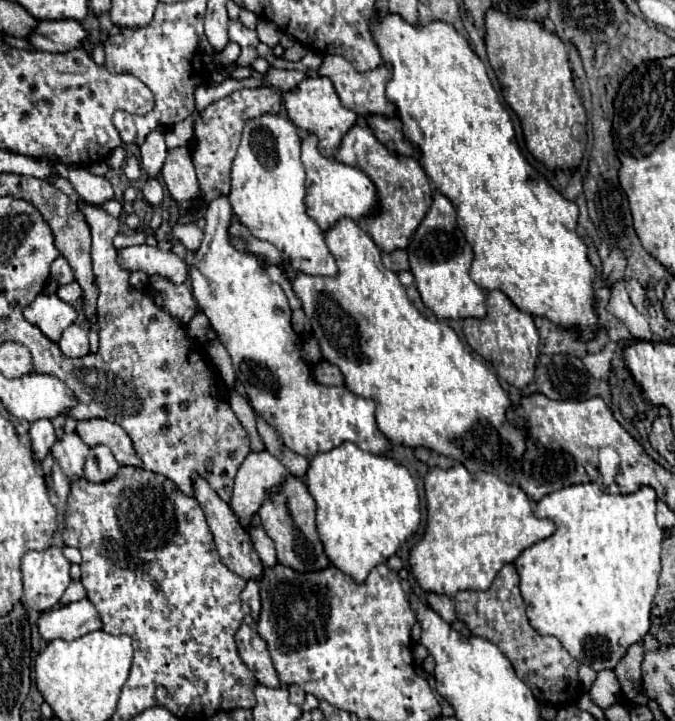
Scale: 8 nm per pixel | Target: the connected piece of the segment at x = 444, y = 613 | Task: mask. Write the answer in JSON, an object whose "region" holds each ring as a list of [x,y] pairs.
{"region":[[[428,593],[428,605],[430,605],[446,623],[454,623],[454,621],[456,621],[454,603],[452,603],[450,597],[438,595],[438,593]]]}

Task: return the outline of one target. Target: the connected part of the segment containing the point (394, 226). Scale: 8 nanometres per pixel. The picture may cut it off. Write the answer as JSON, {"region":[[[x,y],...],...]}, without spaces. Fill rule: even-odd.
{"region":[[[354,125],[342,139],[342,145],[336,153],[336,161],[352,165],[362,169],[374,183],[380,195],[380,205],[382,211],[376,215],[376,219],[368,219],[364,223],[366,231],[372,235],[374,243],[382,251],[394,251],[394,249],[406,249],[414,231],[422,223],[424,215],[428,213],[428,197],[426,191],[432,189],[428,175],[424,173],[422,165],[414,157],[404,157],[404,155],[394,155],[390,149],[386,149],[376,135],[372,133],[370,127]]]}

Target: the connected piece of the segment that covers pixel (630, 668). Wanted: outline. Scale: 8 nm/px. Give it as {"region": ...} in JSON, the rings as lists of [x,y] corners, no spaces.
{"region":[[[652,635],[644,637],[644,643],[636,643],[628,649],[628,653],[624,655],[624,659],[616,665],[614,673],[622,685],[622,693],[626,699],[634,697],[640,693],[640,663],[644,657],[644,651],[648,649],[658,649],[658,641]]]}

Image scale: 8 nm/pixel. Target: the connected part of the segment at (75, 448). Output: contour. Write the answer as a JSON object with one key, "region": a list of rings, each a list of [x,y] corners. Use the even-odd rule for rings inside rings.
{"region":[[[64,435],[62,441],[56,441],[52,447],[54,459],[60,463],[64,475],[70,481],[78,481],[84,477],[84,463],[88,459],[88,451],[90,447],[76,435]]]}

